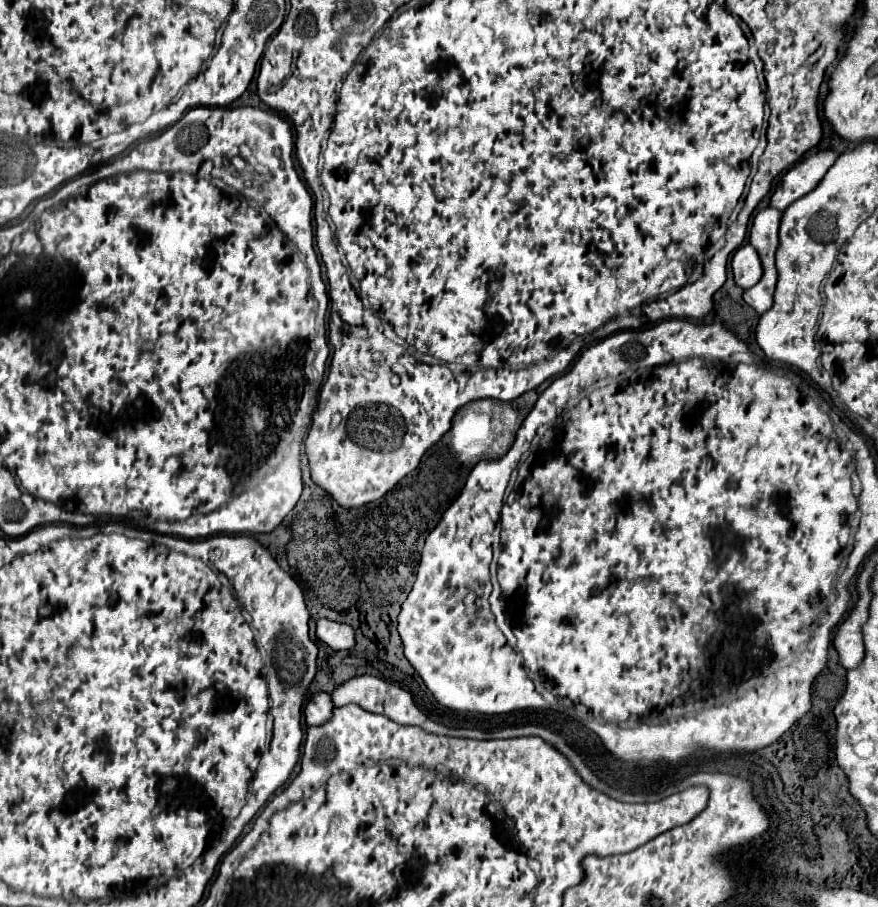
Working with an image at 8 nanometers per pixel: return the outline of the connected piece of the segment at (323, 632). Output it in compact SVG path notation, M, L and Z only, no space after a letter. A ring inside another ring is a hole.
M321 618L317 622L317 638L329 644L333 650L349 650L355 646L355 630L349 624Z

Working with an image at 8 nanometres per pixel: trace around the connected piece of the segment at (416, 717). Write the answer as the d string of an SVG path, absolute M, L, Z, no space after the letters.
M357 676L357 678L351 678L347 680L343 686L339 686L333 694L333 704L337 708L341 706L347 706L347 704L357 704L361 708L365 708L367 712L375 712L375 714L383 714L391 720L395 720L397 724L405 724L405 726L421 726L425 732L431 732L431 734L445 734L445 736L457 736L457 732L453 728L447 728L443 724L437 724L433 720L429 720L413 702L411 694L407 690L403 690L401 686L393 684L393 682L387 682L387 680L381 680L377 676Z

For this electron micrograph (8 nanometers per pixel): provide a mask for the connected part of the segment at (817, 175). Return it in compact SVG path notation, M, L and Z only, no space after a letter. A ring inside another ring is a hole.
M821 150L821 152L801 160L799 164L795 164L779 180L779 184L771 196L771 206L777 210L785 210L789 204L803 198L811 190L815 190L837 158L839 158L837 152Z

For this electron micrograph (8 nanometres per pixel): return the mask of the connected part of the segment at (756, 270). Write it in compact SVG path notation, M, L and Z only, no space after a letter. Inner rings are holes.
M749 242L737 248L737 252L733 254L733 260L731 260L731 268L733 268L735 284L743 290L755 286L763 276L759 256Z

